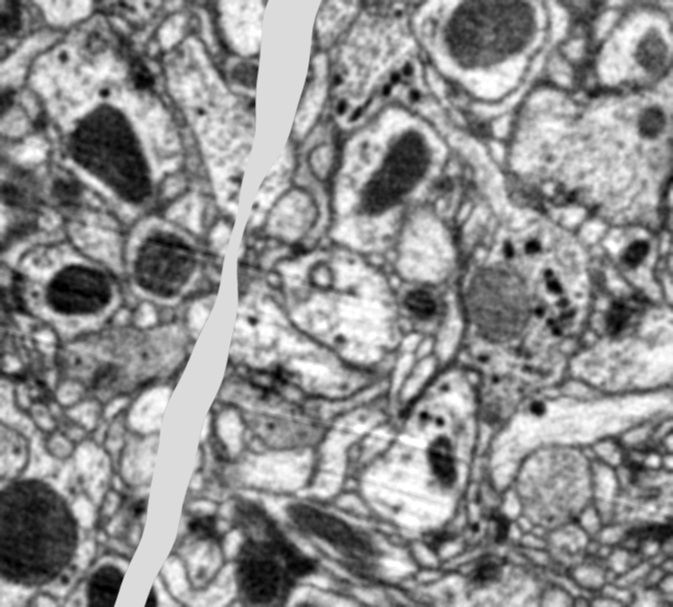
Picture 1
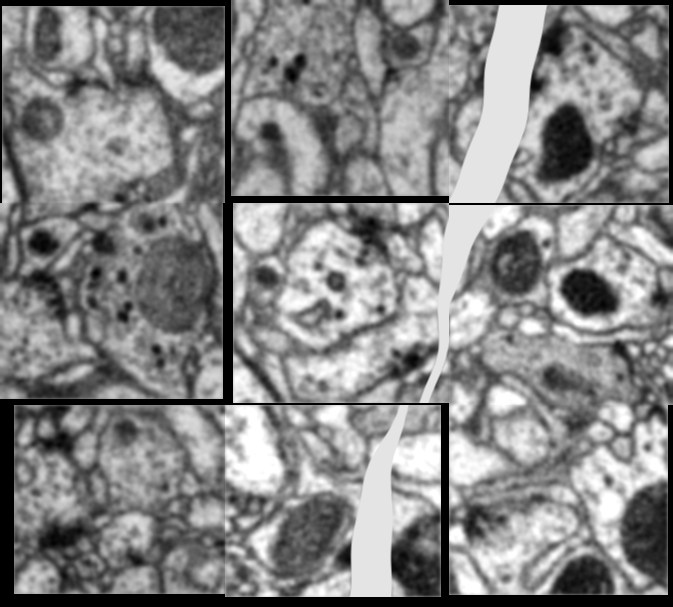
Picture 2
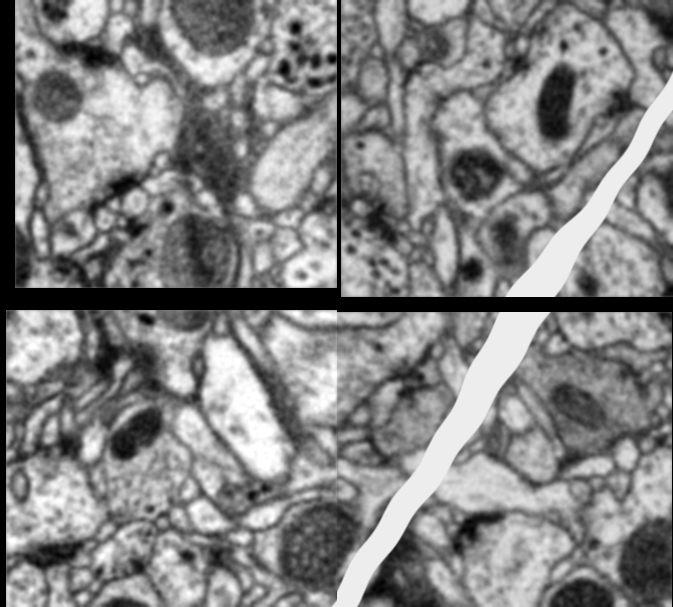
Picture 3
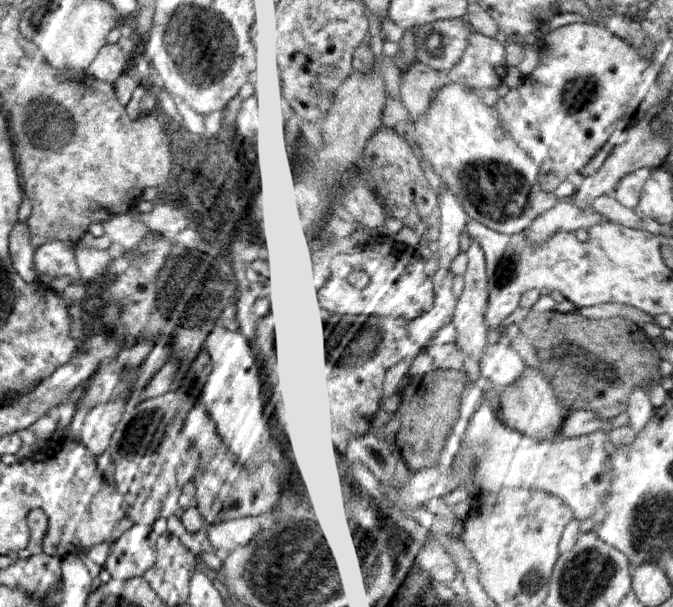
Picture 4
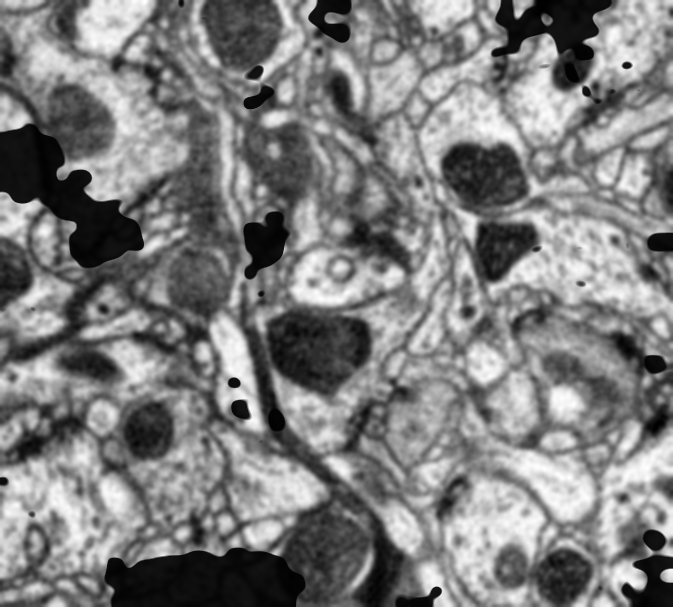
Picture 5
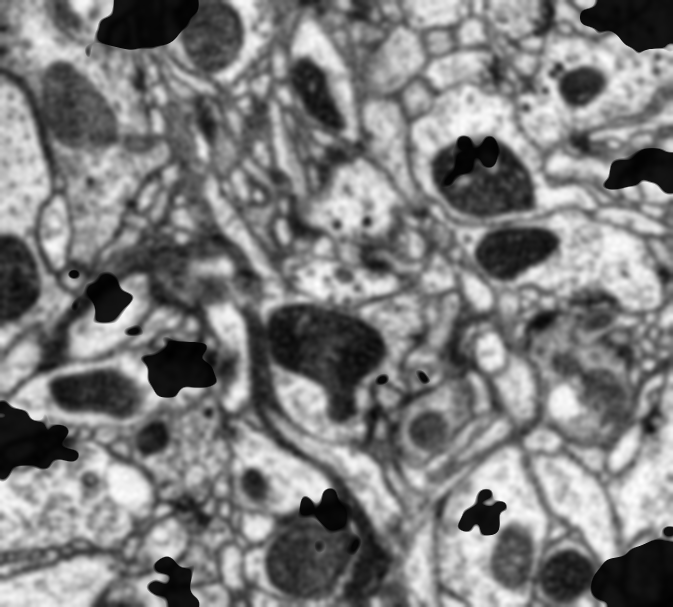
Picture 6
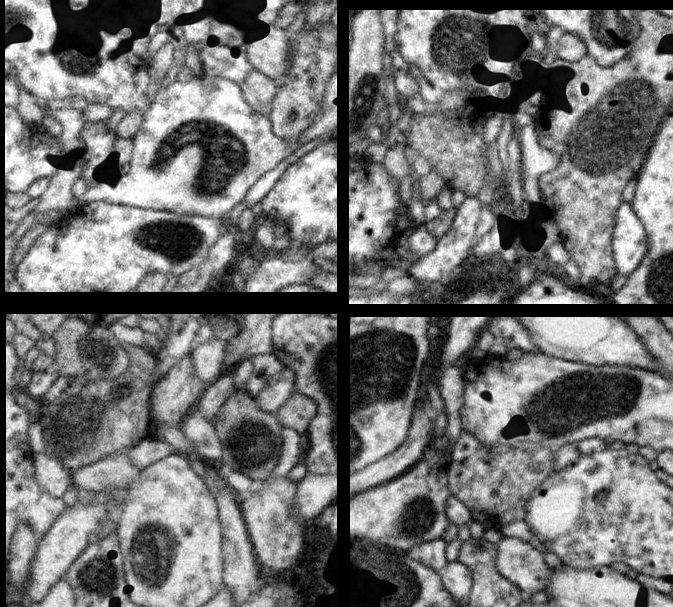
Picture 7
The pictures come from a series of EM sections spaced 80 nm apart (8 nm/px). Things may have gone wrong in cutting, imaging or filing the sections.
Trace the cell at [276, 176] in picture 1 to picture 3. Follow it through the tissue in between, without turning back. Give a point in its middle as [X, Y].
[484, 61]

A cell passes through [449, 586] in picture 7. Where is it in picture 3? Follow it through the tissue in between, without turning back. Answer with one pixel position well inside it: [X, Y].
[223, 591]

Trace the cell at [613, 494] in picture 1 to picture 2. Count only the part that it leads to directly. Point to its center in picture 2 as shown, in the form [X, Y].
[83, 450]

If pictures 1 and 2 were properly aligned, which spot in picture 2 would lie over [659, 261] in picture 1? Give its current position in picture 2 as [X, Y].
[13, 248]

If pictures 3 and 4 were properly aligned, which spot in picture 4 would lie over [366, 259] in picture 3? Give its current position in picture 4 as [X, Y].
[399, 281]

